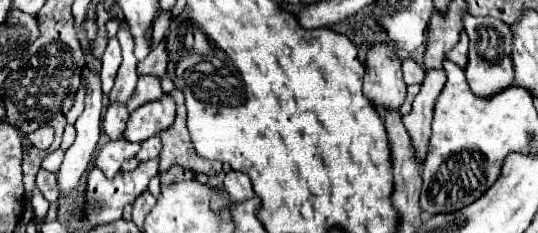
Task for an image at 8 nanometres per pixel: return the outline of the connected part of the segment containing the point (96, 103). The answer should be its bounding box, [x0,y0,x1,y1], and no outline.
[56,68,102,200]

